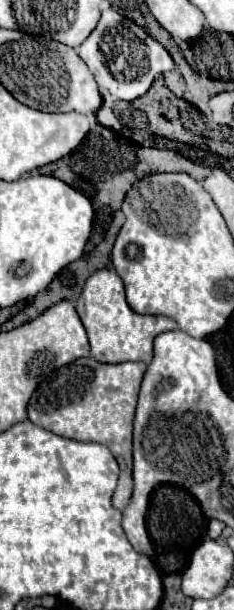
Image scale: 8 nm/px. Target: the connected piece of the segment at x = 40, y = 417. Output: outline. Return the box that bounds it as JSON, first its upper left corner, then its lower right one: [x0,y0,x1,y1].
[27,357,147,509]

